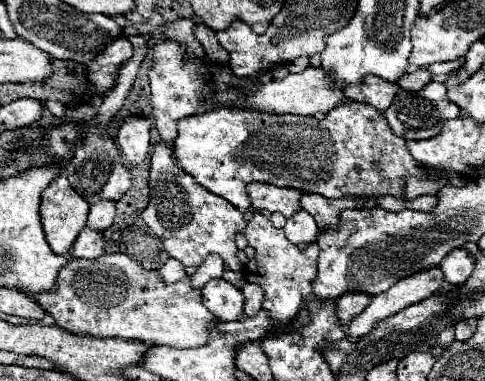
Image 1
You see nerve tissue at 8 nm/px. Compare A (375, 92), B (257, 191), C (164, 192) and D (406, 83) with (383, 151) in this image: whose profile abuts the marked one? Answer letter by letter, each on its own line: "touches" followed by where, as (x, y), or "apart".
A: touches (369, 105)
B: touches (270, 184)
C: touches (202, 184)
D: apart

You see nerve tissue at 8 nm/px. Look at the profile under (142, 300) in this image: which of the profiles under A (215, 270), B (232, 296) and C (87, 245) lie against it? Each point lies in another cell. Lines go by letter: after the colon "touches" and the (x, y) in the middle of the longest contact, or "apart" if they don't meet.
A: touches (191, 286)
B: touches (206, 307)
C: touches (87, 258)

